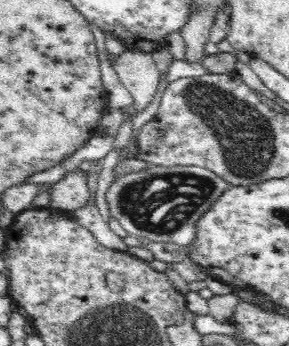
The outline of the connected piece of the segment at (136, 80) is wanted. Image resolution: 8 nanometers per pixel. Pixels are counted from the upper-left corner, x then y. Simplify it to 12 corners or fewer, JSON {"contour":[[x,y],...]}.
{"contour":[[128,50],[113,64],[136,100],[147,108],[164,83],[152,56]]}

